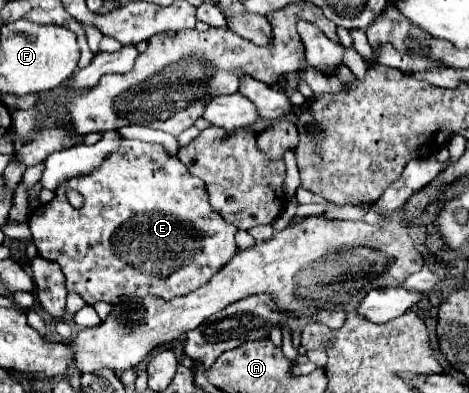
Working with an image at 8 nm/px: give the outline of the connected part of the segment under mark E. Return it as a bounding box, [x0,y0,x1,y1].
[30,139,236,305]

